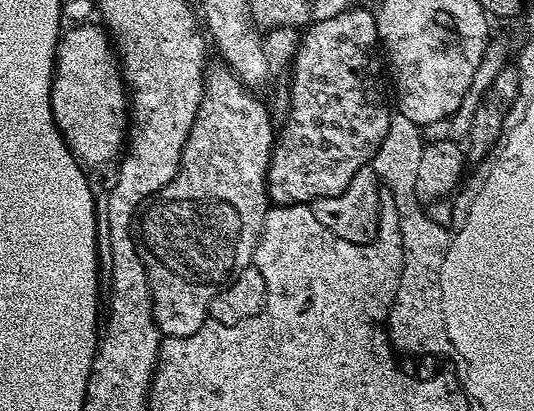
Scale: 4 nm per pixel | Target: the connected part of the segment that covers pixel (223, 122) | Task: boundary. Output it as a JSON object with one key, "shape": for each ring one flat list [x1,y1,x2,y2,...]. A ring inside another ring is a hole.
{"shape":[[219,64,207,71,204,76,204,98,198,108,198,116,190,128,190,136,186,140,186,148,182,152,180,170,162,188,148,199,138,218,138,225,135,227,136,251,140,253,142,264,146,268,146,276,150,280,150,292,152,293,152,318,156,322,156,327,164,338,185,338,194,336,202,324,209,321,210,315,208,306,214,300,214,296,219,290,224,289,233,278,238,277,247,266,253,265,256,252,256,242,264,230,264,216,270,209,270,199,268,197,268,164,272,158,274,147,274,132,272,136,272,122,268,116,268,110,255,98,249,87,227,65]]}

